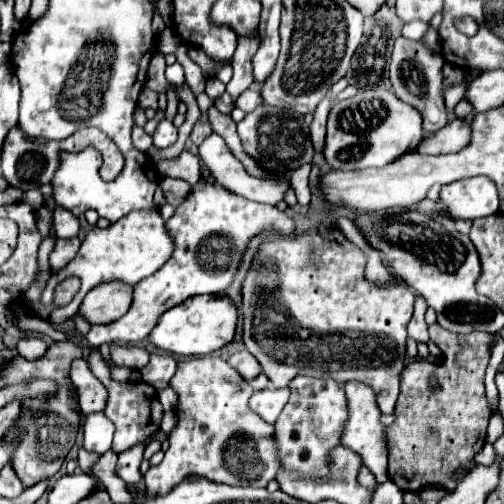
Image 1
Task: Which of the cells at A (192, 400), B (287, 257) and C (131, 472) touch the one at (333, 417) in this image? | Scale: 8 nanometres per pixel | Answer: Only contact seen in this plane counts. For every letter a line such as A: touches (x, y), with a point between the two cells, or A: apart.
A: touches (274, 447)
B: touches (315, 377)
C: apart

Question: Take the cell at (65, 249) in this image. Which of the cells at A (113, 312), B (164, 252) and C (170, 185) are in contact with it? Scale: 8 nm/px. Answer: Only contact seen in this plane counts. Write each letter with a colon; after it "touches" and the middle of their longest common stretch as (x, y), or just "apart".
A: apart
B: touches (71, 260)
C: apart

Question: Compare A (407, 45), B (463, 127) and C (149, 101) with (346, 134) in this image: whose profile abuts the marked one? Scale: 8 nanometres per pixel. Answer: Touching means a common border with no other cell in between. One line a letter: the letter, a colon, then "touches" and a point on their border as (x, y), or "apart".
A: touches (410, 104)
B: touches (420, 142)
C: apart

